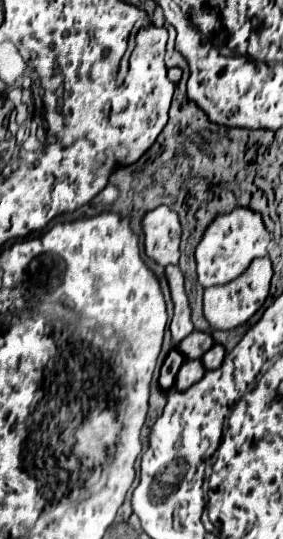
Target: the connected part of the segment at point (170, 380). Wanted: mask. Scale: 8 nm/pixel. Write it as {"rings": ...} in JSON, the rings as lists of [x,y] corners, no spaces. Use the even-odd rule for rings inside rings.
{"rings":[[[172,349],[172,351],[168,353],[168,357],[166,357],[162,369],[160,369],[160,379],[158,379],[158,383],[160,383],[160,389],[162,389],[162,391],[170,391],[170,389],[174,387],[174,379],[176,379],[176,373],[178,373],[178,369],[180,369],[182,363],[184,363],[184,355],[180,355],[180,351]]]}

